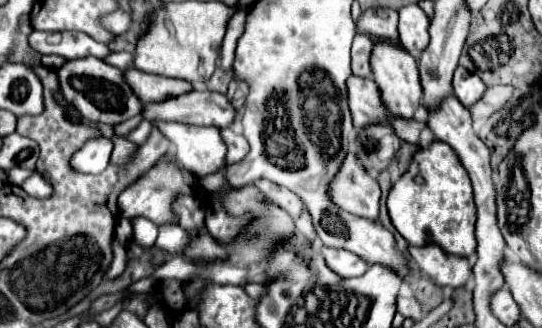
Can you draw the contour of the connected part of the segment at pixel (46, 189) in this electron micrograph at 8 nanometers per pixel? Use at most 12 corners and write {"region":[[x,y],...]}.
{"region":[[38,171],[22,183],[30,197],[48,199],[50,181]]}

